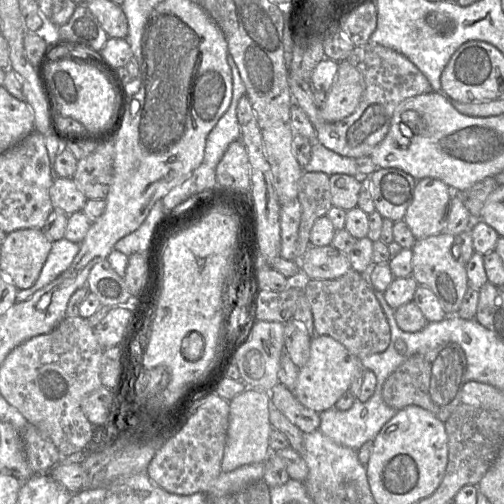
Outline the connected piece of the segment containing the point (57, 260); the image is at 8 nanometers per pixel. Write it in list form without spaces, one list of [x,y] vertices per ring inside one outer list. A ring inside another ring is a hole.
[[[65,237],[52,242],[47,260],[36,283],[28,289],[18,289],[16,302],[28,300],[35,292],[54,281],[67,270],[80,250],[80,243],[67,240]]]

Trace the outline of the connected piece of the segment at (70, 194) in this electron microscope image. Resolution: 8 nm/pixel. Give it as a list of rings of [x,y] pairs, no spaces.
[[[55,177],[49,195],[54,209],[61,209],[67,215],[82,211],[87,201],[73,178]]]

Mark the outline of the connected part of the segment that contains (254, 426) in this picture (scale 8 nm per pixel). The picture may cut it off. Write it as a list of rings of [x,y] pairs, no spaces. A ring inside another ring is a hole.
[[[247,388],[229,401],[229,427],[221,462],[222,472],[231,472],[247,464],[266,462],[272,453],[269,435],[273,427],[269,420],[269,409],[270,393],[257,389]]]

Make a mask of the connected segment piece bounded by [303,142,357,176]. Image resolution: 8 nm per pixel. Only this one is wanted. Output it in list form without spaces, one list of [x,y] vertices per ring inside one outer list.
[[[319,142],[312,143],[311,159],[303,167],[304,172],[323,172],[328,176],[334,174],[346,174],[355,176],[357,174],[356,159],[341,156]]]

